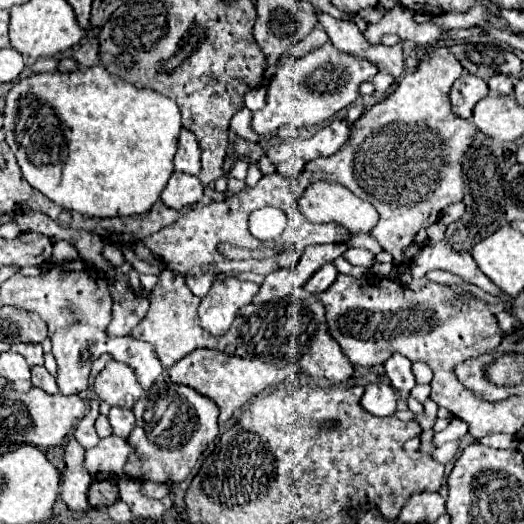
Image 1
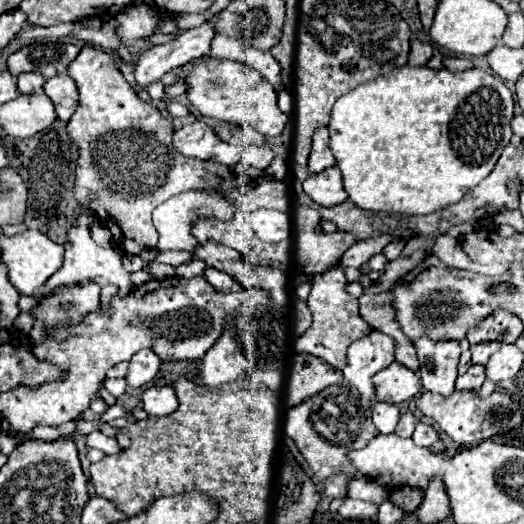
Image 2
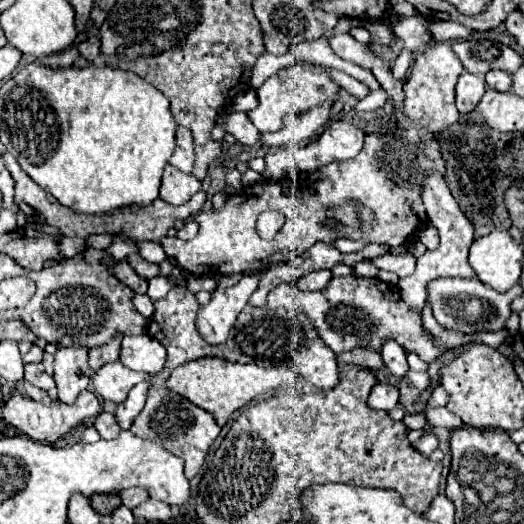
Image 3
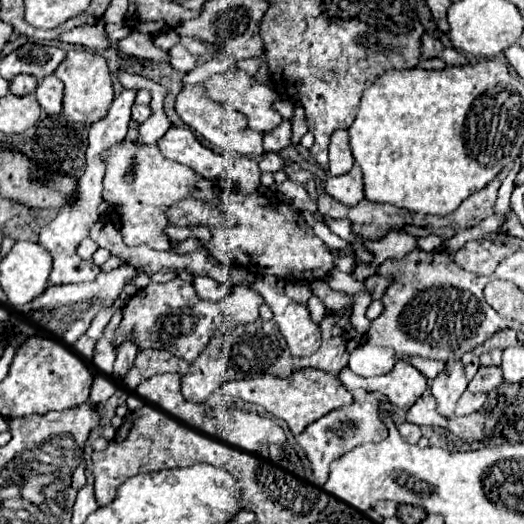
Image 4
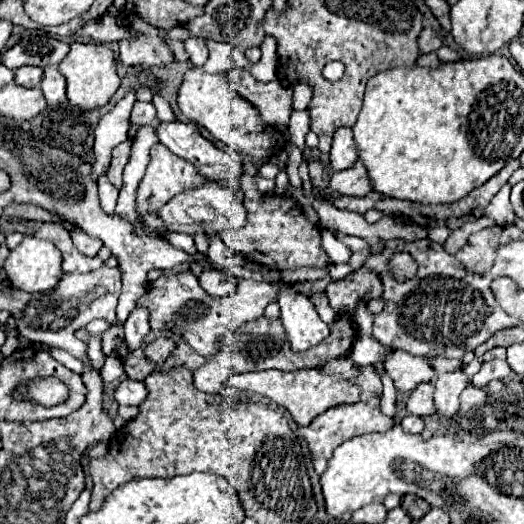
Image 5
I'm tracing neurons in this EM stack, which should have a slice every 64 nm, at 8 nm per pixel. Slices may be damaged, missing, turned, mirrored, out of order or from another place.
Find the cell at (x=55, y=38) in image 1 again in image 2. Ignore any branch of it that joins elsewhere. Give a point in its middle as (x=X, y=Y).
(x=467, y=23)

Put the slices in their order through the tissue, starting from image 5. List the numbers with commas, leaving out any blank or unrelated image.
5, 4, 3, 2, 1

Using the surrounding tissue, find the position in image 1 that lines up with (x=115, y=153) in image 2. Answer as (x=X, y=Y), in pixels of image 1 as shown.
(x=416, y=153)

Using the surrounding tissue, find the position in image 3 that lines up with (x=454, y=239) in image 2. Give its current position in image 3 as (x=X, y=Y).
(x=59, y=240)

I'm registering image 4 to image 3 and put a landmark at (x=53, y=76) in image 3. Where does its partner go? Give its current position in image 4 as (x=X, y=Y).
(x=469, y=78)

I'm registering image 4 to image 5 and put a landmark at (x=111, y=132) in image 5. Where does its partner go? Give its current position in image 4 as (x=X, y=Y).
(x=108, y=137)

